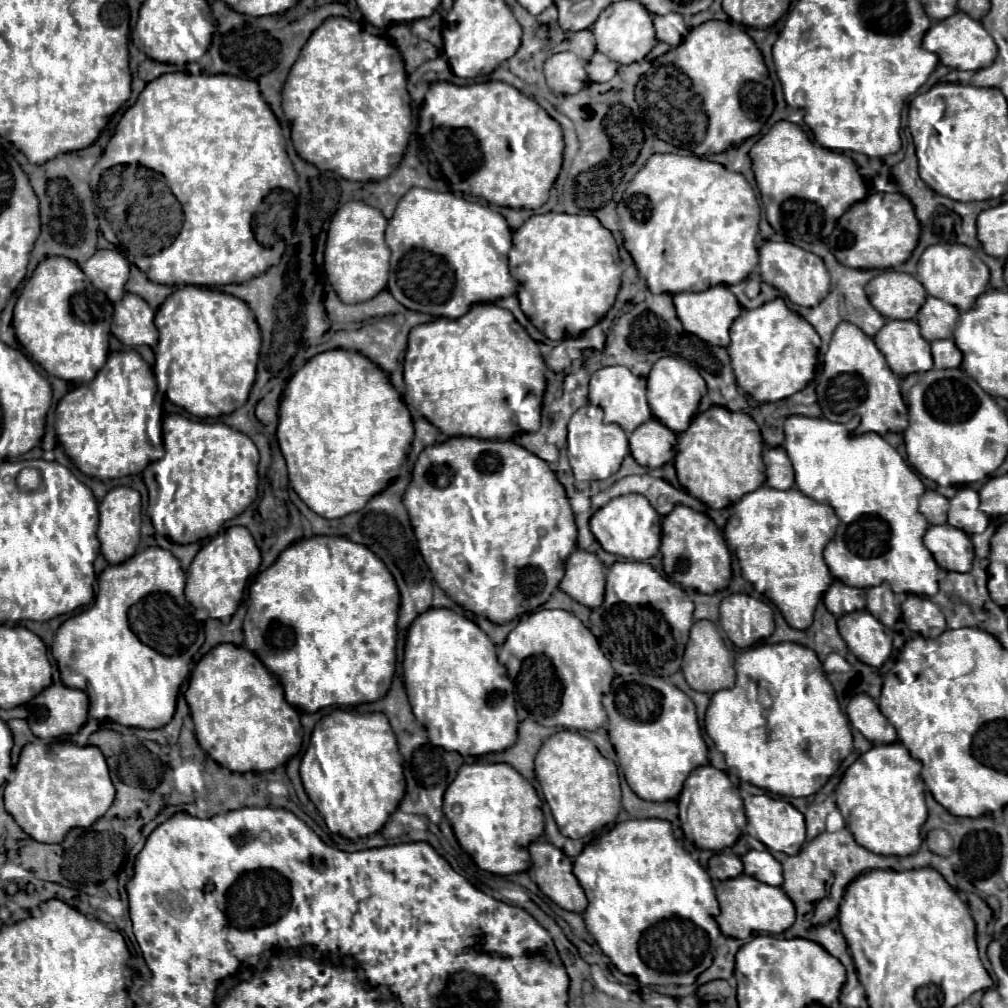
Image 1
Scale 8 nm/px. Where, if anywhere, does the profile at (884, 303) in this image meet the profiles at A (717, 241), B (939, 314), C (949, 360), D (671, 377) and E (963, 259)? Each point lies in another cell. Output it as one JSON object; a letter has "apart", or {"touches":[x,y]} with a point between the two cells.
{"A":"apart","B":{"touches":[920,307]},"C":"apart","D":"apart","E":{"touches":[922,284]}}

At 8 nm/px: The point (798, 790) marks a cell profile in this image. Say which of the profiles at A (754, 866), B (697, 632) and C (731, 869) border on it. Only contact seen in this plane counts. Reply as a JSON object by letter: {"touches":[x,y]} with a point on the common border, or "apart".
{"A":"apart","B":{"touches":[727,687]},"C":"apart"}

